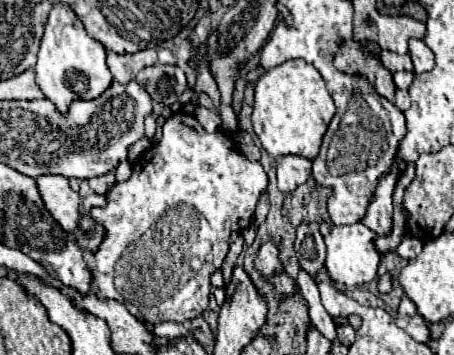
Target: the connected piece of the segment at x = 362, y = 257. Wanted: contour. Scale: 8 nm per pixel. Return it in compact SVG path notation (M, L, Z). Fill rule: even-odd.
M354 223L354 225L340 225L340 227L332 227L330 235L324 237L326 241L326 269L330 273L330 277L346 287L356 287L356 285L364 285L370 283L376 277L378 265L382 255L378 253L374 241L376 241L376 233L370 231L368 227L364 227L362 223Z

